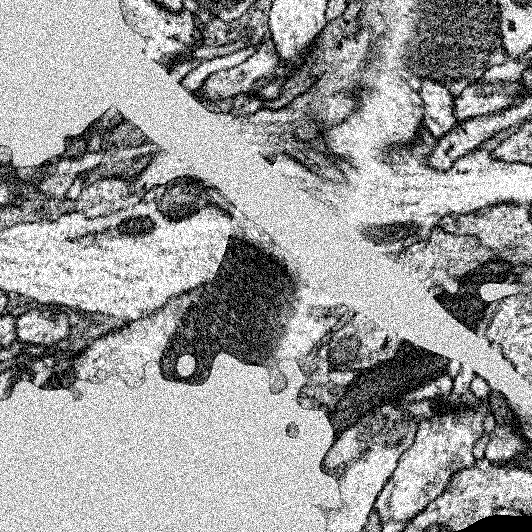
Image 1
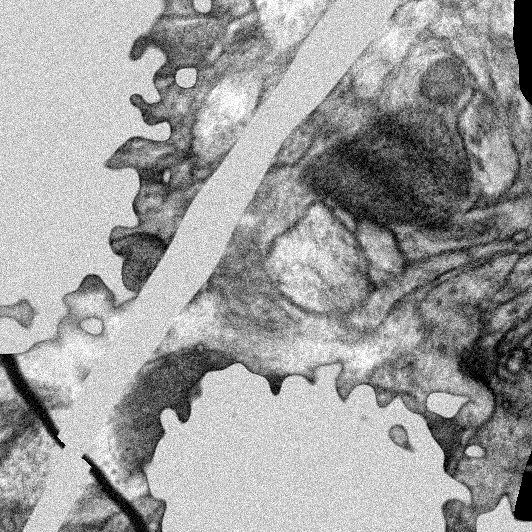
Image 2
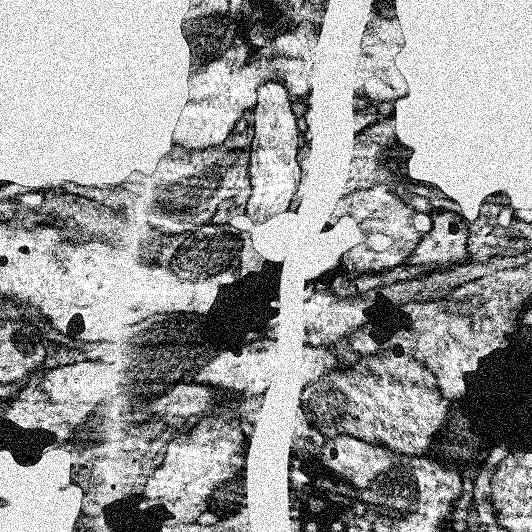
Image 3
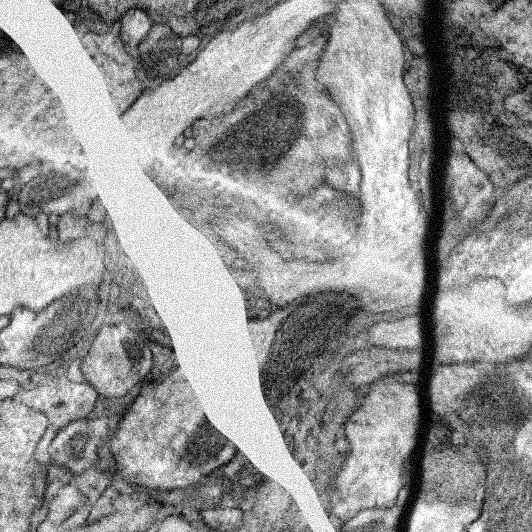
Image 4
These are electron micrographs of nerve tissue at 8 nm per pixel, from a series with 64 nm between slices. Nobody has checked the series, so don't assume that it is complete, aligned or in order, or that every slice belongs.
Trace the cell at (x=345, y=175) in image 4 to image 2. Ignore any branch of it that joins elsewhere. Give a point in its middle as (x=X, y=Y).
(x=150, y=193)

